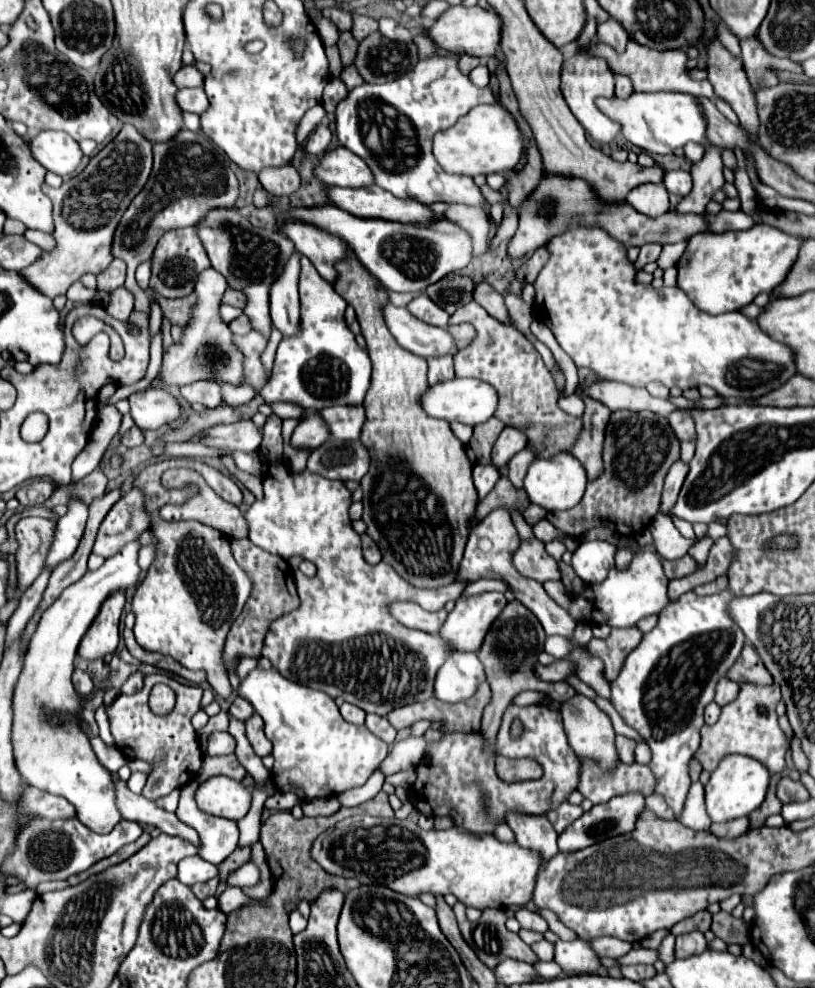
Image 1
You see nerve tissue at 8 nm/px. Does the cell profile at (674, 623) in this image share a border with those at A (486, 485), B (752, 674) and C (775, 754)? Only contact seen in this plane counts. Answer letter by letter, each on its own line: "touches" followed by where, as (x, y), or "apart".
A: apart
B: touches (736, 660)
C: touches (699, 740)

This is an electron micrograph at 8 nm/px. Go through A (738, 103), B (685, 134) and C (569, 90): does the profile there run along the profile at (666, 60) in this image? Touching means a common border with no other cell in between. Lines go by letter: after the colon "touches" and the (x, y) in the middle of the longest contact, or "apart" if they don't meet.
A: touches (712, 87)
B: touches (667, 90)
C: touches (603, 59)

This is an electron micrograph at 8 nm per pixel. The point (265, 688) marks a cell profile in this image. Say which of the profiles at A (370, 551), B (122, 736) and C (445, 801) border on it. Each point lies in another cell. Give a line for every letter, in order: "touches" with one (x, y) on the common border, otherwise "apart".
A: apart
B: apart
C: apart

